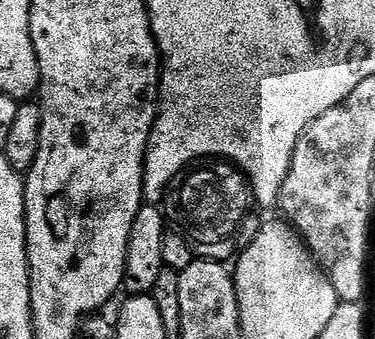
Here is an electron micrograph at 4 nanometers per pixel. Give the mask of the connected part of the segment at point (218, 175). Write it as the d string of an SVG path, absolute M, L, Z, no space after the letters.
M203 161L186 168L182 178L166 192L166 203L170 226L187 240L198 258L227 261L231 254L236 254L239 226L252 210L253 196L247 176L234 163Z

